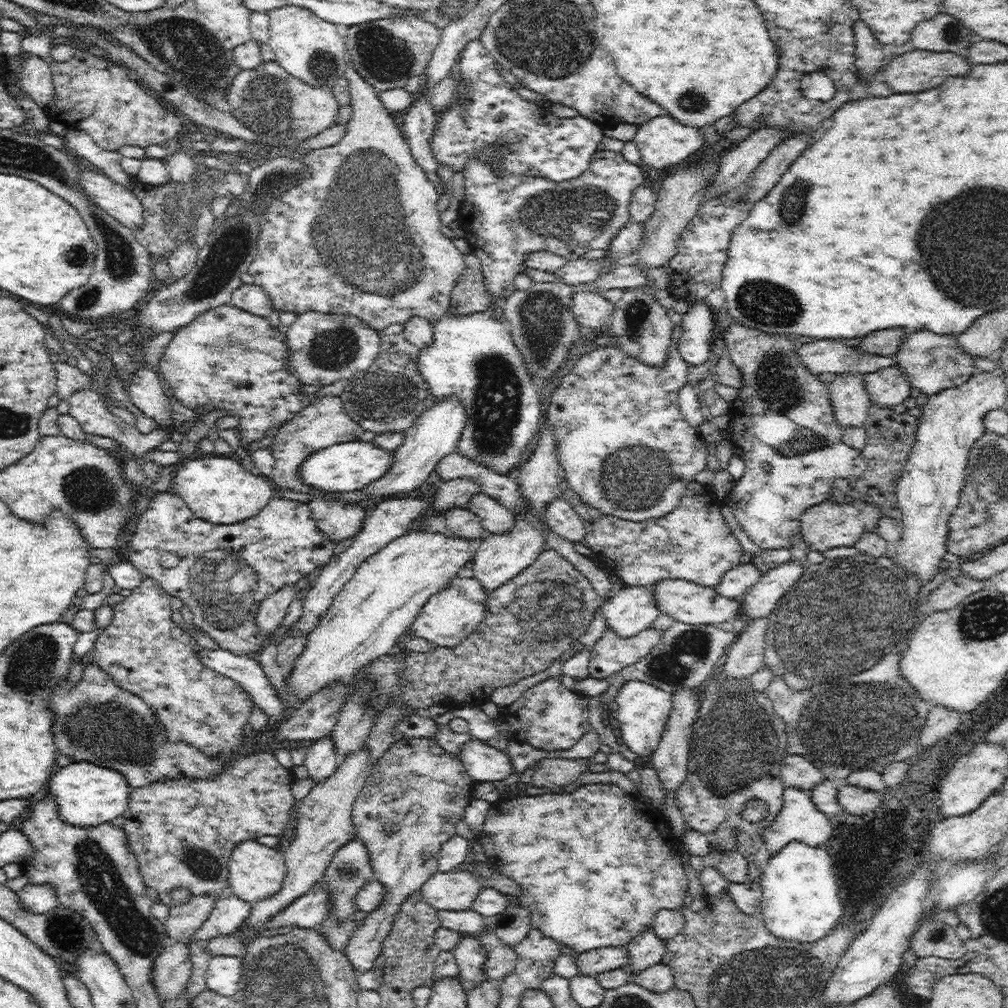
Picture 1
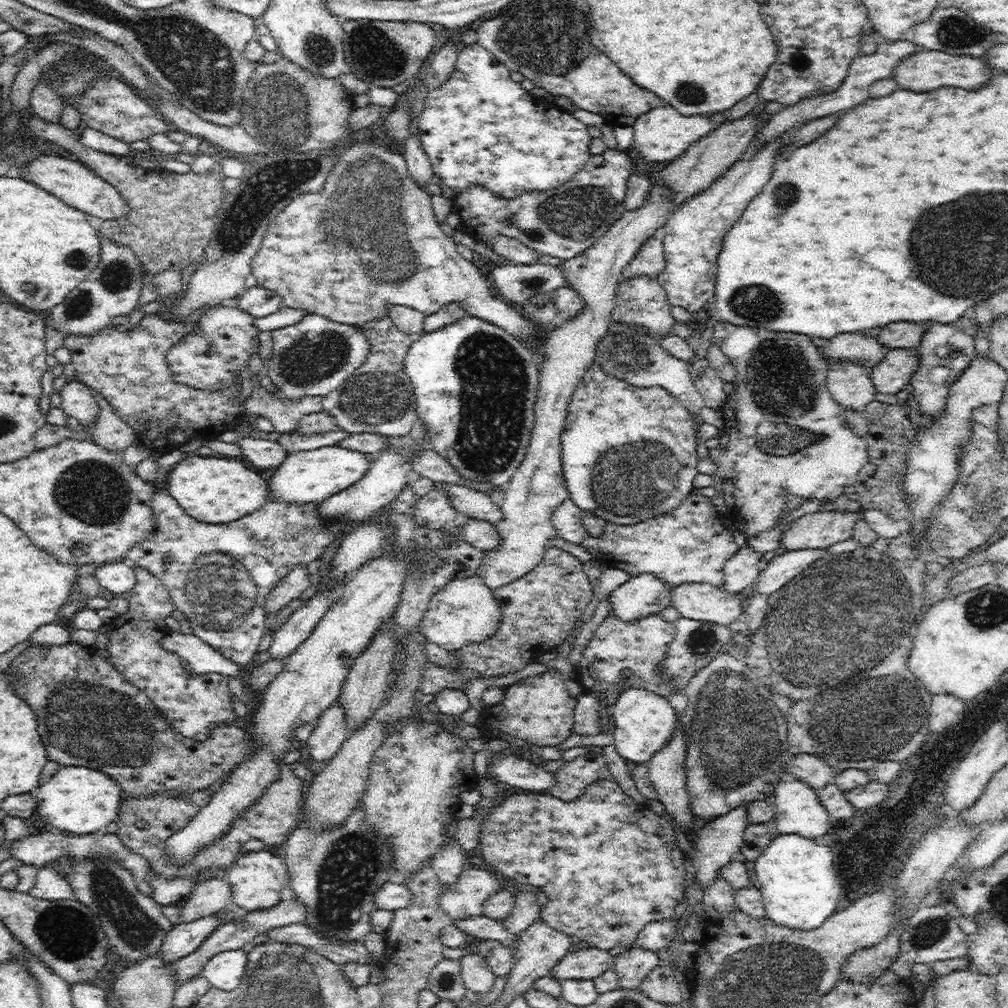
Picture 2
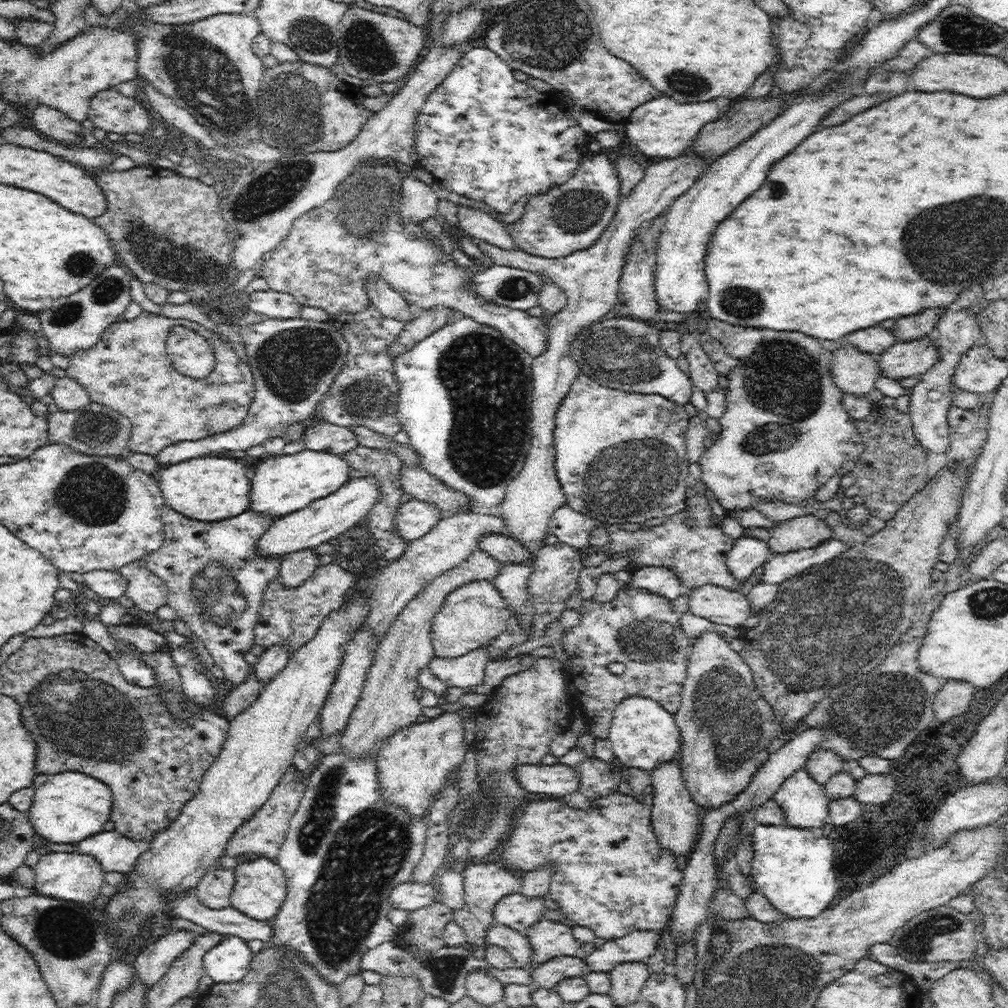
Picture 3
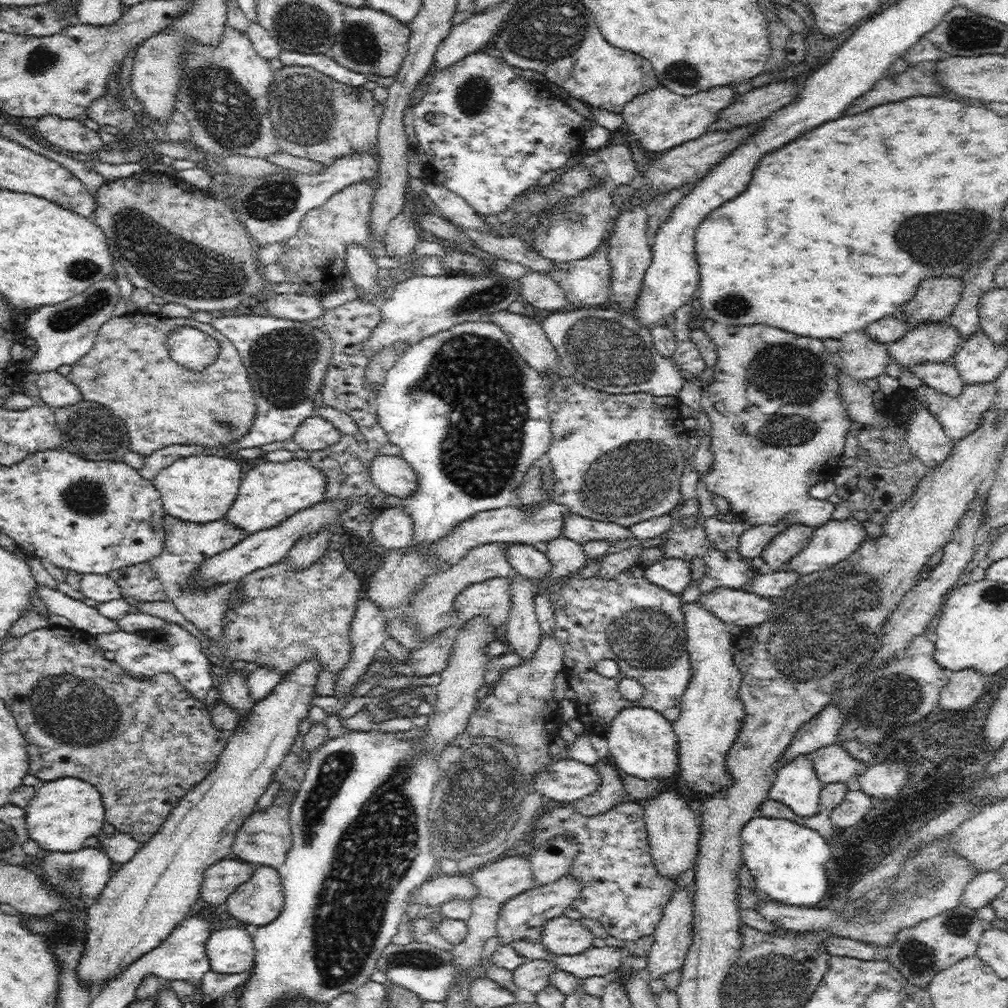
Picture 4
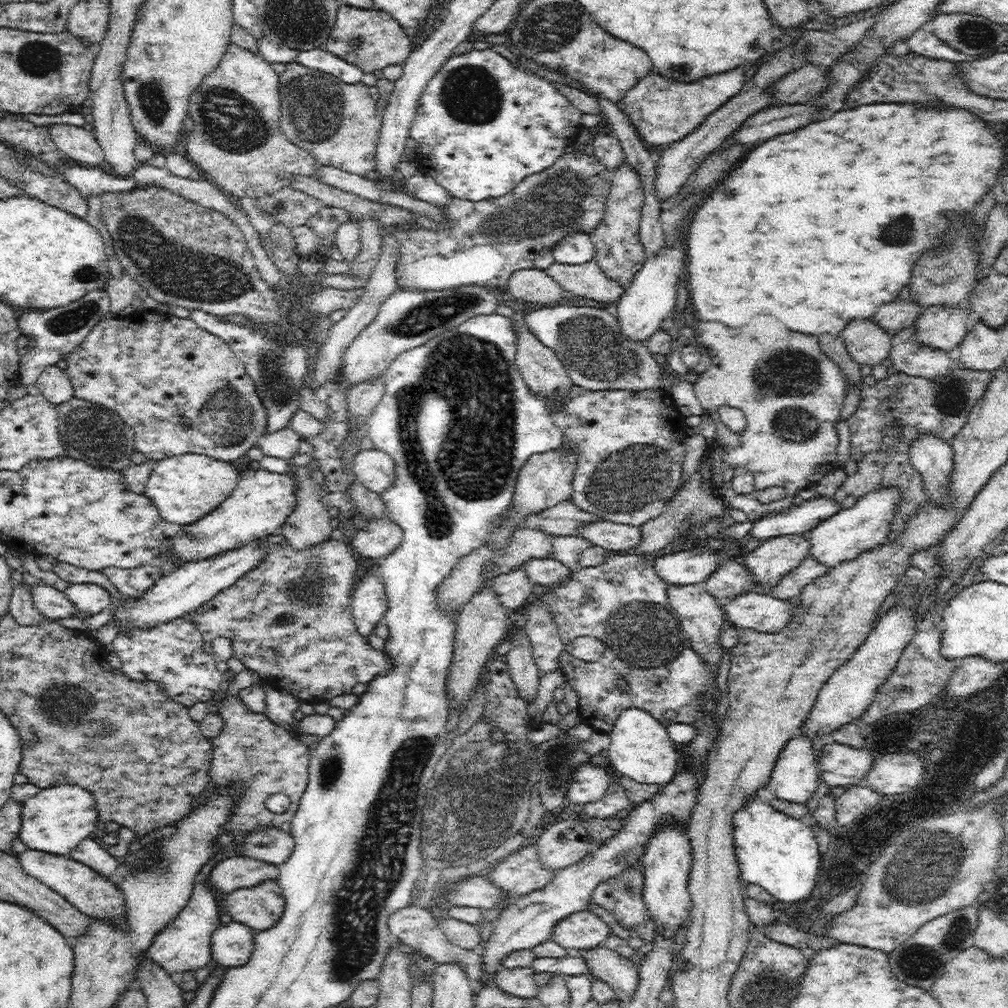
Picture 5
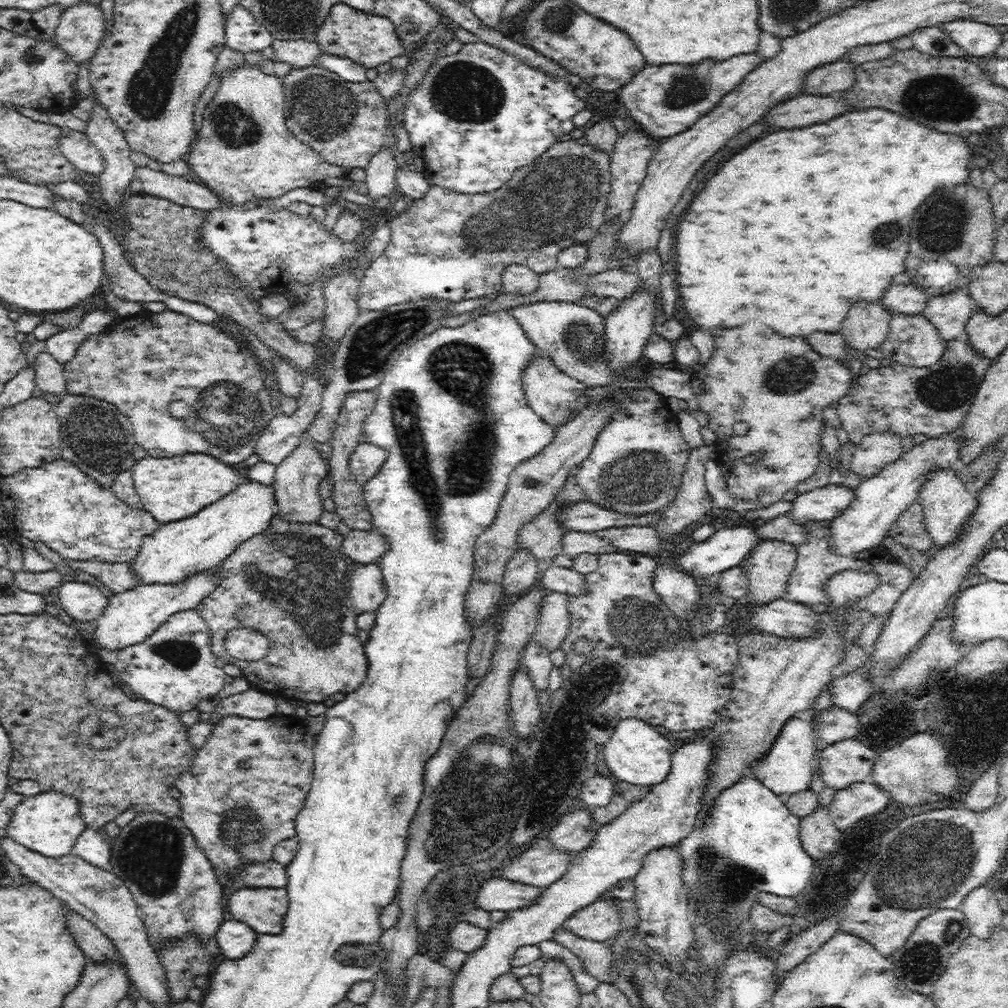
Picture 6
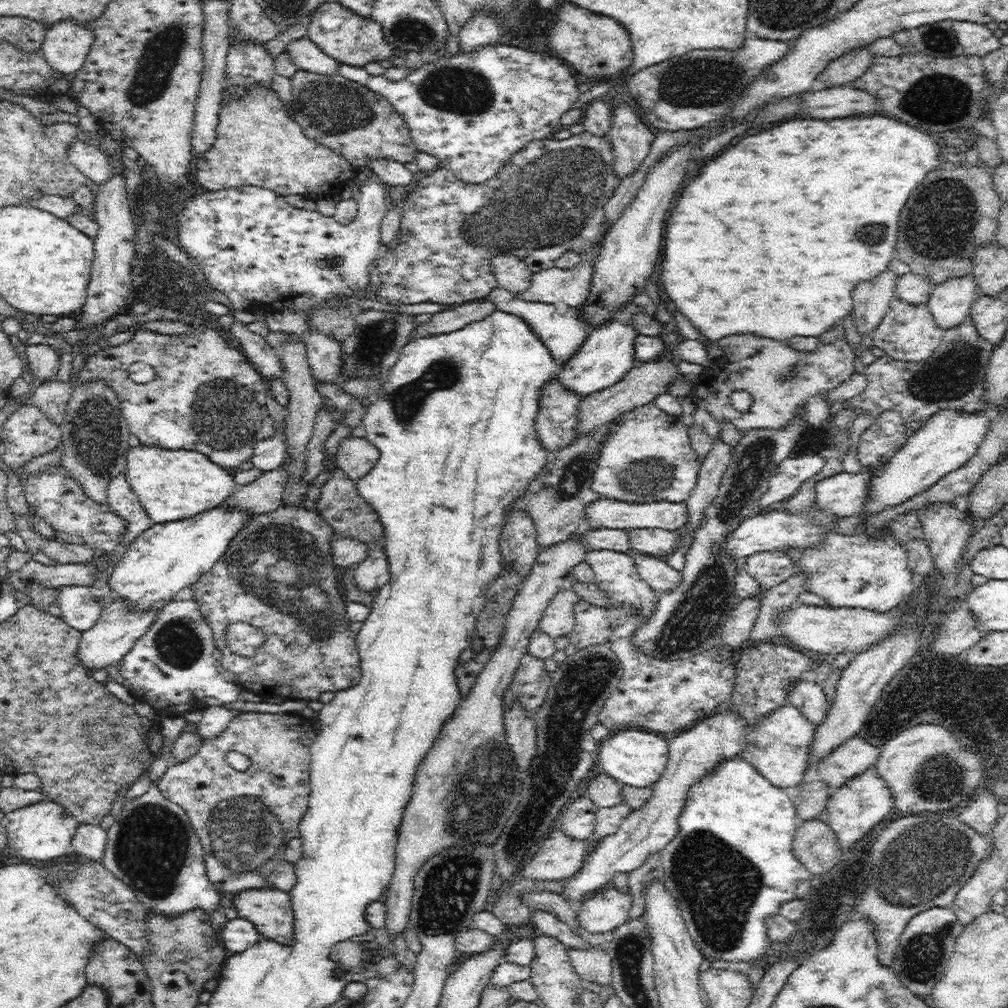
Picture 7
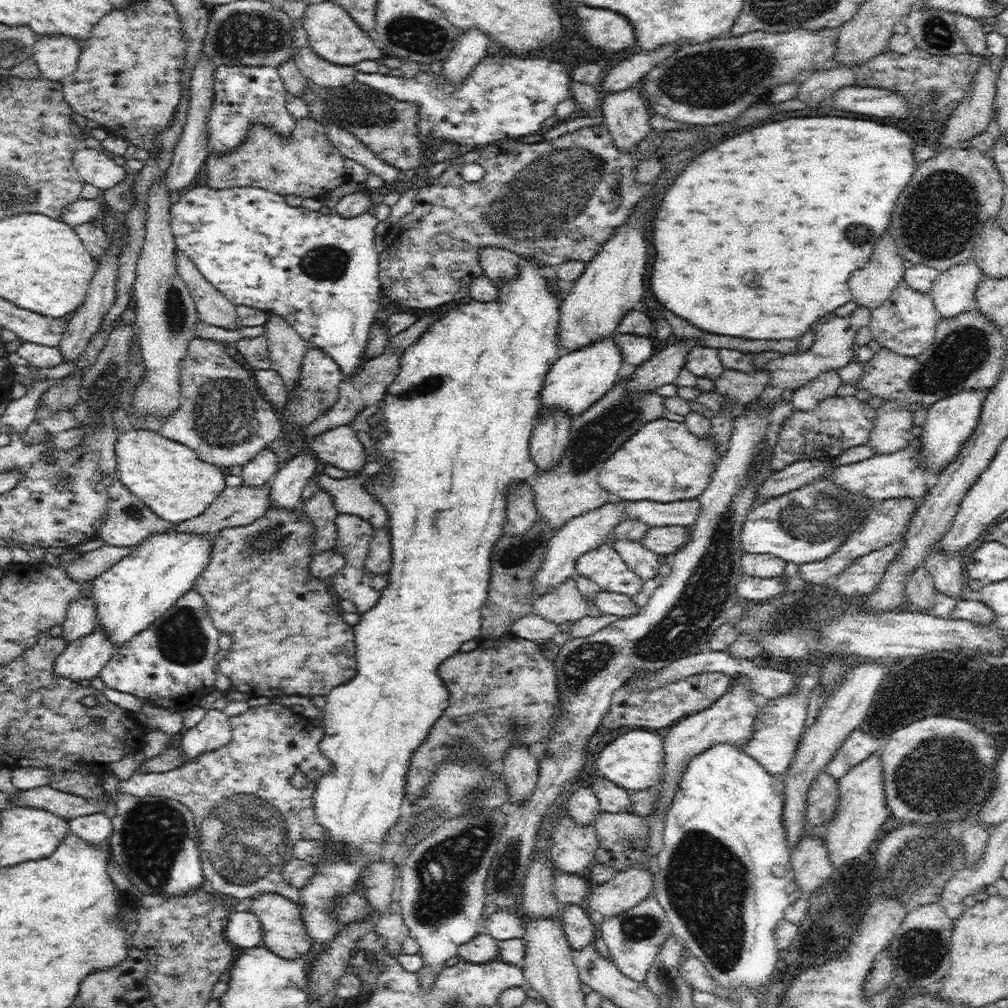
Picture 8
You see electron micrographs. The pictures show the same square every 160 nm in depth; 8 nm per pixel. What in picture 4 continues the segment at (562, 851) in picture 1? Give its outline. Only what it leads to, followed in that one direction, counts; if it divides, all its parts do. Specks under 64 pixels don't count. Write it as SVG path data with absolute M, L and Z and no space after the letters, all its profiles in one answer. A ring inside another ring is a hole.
M626 798L610 810L592 816L583 815L574 806L550 808L535 820L530 844L538 848L558 834L573 836L579 846L569 874L584 883L584 888L571 908L584 918L597 920L610 936L619 940L633 944L652 935L678 887L677 882L661 876L652 861L643 803Z

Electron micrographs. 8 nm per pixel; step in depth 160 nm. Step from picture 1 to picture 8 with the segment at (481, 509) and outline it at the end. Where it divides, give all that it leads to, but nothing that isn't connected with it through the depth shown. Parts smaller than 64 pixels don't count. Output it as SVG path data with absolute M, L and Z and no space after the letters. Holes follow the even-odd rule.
M343 425L308 440L309 450L322 464L332 464L339 470L360 473L367 464L366 450L358 440L357 428Z

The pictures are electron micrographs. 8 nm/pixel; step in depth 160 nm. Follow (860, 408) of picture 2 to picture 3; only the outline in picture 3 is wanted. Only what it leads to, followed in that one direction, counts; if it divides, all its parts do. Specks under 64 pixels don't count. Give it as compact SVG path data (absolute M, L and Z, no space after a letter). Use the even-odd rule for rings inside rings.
M842 344L832 353L834 360L831 373L836 386L840 387L843 393L864 397L875 388L881 375L877 356L862 352L854 344Z

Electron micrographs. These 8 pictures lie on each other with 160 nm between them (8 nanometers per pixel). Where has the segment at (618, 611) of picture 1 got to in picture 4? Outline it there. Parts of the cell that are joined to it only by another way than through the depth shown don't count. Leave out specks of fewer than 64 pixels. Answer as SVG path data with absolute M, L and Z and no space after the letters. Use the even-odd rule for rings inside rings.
M663 558L645 567L644 576L672 594L680 595L690 584L691 563L683 558Z

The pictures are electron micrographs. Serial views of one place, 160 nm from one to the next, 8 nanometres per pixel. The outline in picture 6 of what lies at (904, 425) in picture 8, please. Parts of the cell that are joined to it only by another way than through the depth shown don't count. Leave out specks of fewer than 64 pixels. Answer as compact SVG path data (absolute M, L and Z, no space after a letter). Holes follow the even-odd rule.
M873 431L855 446L849 471L862 478L875 476L885 465L899 460L902 452L901 436L892 431Z

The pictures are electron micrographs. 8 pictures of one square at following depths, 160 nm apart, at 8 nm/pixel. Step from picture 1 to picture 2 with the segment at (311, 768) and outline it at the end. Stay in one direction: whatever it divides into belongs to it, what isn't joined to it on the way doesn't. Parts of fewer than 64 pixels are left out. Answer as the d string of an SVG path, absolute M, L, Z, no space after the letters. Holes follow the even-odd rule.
M339 701L327 708L314 722L314 729L305 744L307 761L330 760L348 736L345 712Z

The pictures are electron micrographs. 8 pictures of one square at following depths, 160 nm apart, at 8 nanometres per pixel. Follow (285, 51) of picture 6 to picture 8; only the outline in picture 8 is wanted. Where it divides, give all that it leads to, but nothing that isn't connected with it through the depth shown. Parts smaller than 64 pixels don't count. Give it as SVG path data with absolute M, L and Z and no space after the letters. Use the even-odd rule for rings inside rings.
M310 45L296 51L294 61L299 71L317 87L337 87L356 81L354 66L327 62L314 52Z

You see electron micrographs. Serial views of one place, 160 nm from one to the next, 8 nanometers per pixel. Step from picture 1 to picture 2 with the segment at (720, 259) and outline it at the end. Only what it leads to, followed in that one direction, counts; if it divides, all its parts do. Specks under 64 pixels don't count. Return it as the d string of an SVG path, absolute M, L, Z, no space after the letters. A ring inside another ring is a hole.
M783 137L776 138L755 151L751 151L738 162L734 162L720 178L716 178L710 189L688 198L676 206L660 231L666 264L657 281L667 293L671 306L682 306L688 312L697 312L710 306L714 299L717 258L722 250L722 240L738 222L752 198L760 195L770 180L776 159L783 154Z

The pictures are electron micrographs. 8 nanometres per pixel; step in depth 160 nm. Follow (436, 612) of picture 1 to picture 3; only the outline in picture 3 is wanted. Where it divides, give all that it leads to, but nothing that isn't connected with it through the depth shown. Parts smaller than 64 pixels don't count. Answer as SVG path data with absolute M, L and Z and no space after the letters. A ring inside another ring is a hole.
M479 580L464 583L448 594L434 617L429 635L434 647L434 657L455 659L480 646L487 646L488 641L506 630L510 617L509 604L492 581Z

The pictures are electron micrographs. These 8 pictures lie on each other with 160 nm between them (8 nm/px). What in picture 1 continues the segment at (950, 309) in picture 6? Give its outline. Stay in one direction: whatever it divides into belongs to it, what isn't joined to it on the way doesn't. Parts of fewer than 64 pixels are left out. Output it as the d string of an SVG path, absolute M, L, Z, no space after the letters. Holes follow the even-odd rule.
M897 364L876 372L865 373L863 381L872 403L878 407L892 409L911 396L910 381Z

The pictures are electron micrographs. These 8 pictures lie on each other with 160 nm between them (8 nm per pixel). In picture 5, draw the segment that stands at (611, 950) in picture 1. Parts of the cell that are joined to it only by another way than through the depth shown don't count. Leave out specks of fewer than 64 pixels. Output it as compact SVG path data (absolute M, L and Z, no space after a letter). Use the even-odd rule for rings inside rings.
M500 965L493 980L499 989L520 998L530 999L536 997L539 990L534 981L535 973L531 966L509 969Z

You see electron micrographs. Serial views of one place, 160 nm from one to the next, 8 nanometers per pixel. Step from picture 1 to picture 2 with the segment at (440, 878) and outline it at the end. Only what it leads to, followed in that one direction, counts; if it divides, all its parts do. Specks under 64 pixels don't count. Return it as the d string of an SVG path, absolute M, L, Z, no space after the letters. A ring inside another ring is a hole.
M480 868L463 869L450 890L442 887L440 907L453 922L484 916L484 902L488 902L492 894L502 891L502 881L498 873Z

